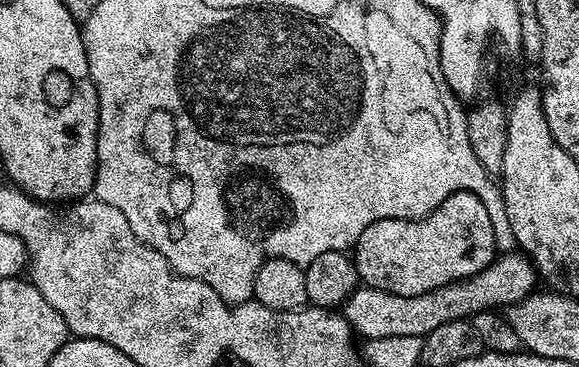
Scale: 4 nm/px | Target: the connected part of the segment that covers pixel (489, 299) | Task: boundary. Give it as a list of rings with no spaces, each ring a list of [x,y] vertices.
[[[505,252],[493,259],[492,264],[470,278],[452,282],[443,288],[423,292],[419,296],[395,296],[395,292],[383,292],[379,288],[361,284],[343,303],[343,317],[362,339],[383,336],[419,336],[435,332],[451,320],[469,320],[484,310],[496,311],[523,301],[538,289],[539,275],[536,266],[520,252]]]

